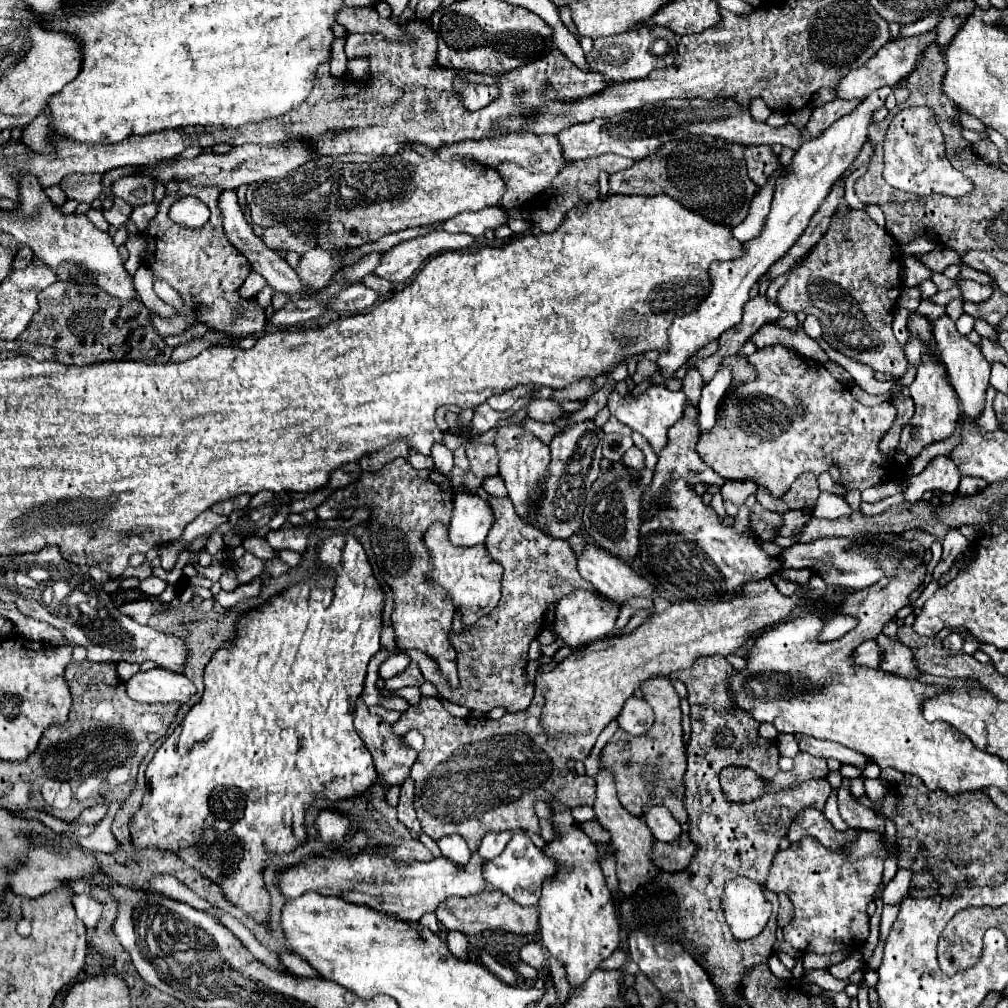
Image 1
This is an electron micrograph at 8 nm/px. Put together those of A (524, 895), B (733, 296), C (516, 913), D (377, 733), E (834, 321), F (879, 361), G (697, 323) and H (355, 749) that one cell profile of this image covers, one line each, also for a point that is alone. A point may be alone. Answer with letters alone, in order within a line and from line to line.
A
B G
C
D
E F
H

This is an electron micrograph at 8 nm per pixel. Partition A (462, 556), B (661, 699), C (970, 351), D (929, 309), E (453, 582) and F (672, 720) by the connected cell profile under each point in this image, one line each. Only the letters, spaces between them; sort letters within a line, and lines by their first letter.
A E
B F
C
D

